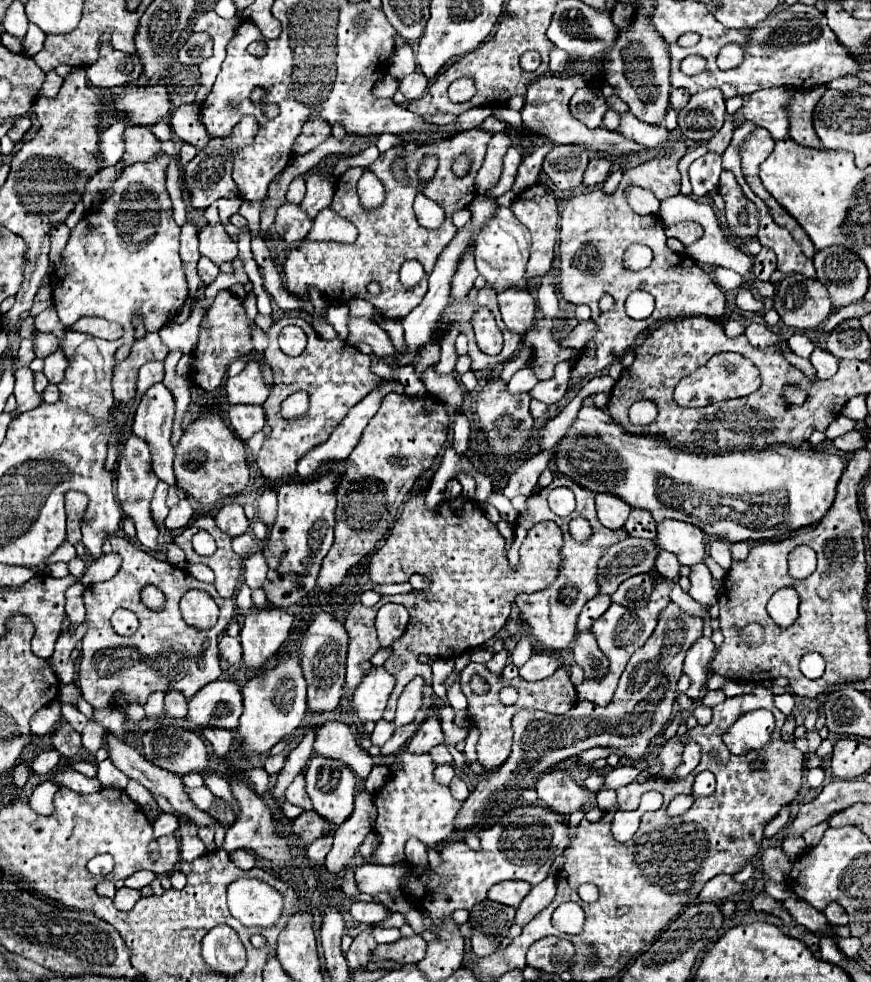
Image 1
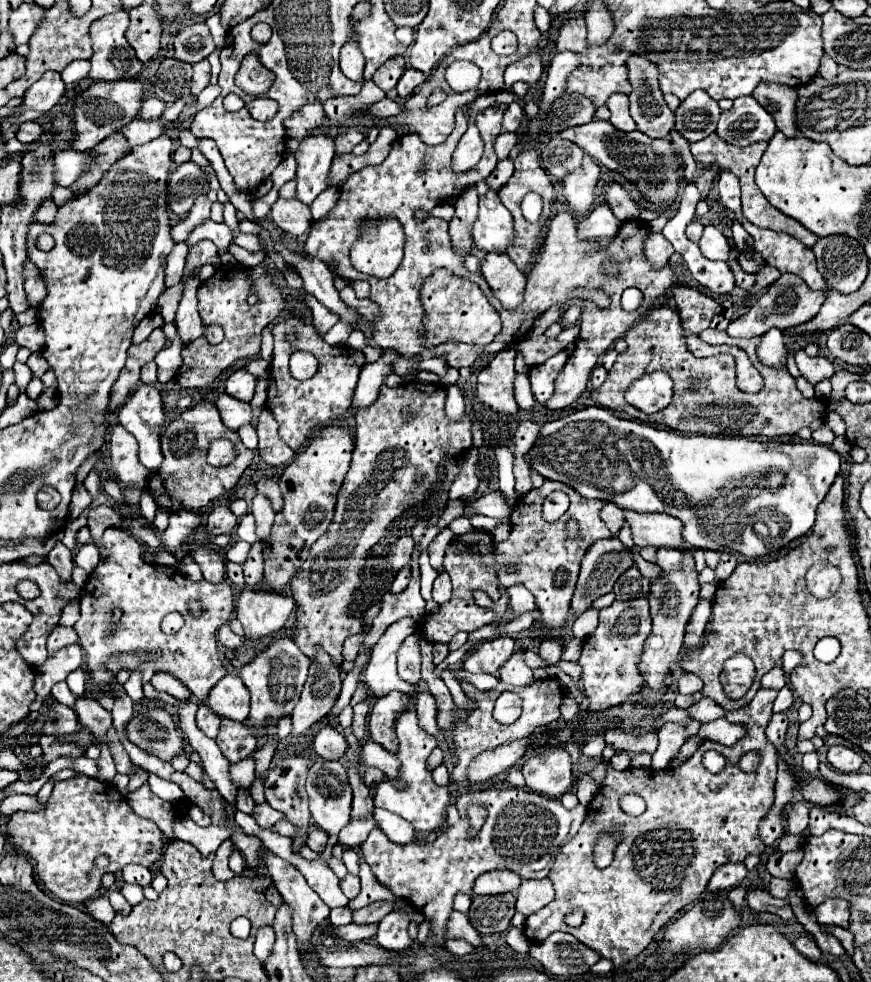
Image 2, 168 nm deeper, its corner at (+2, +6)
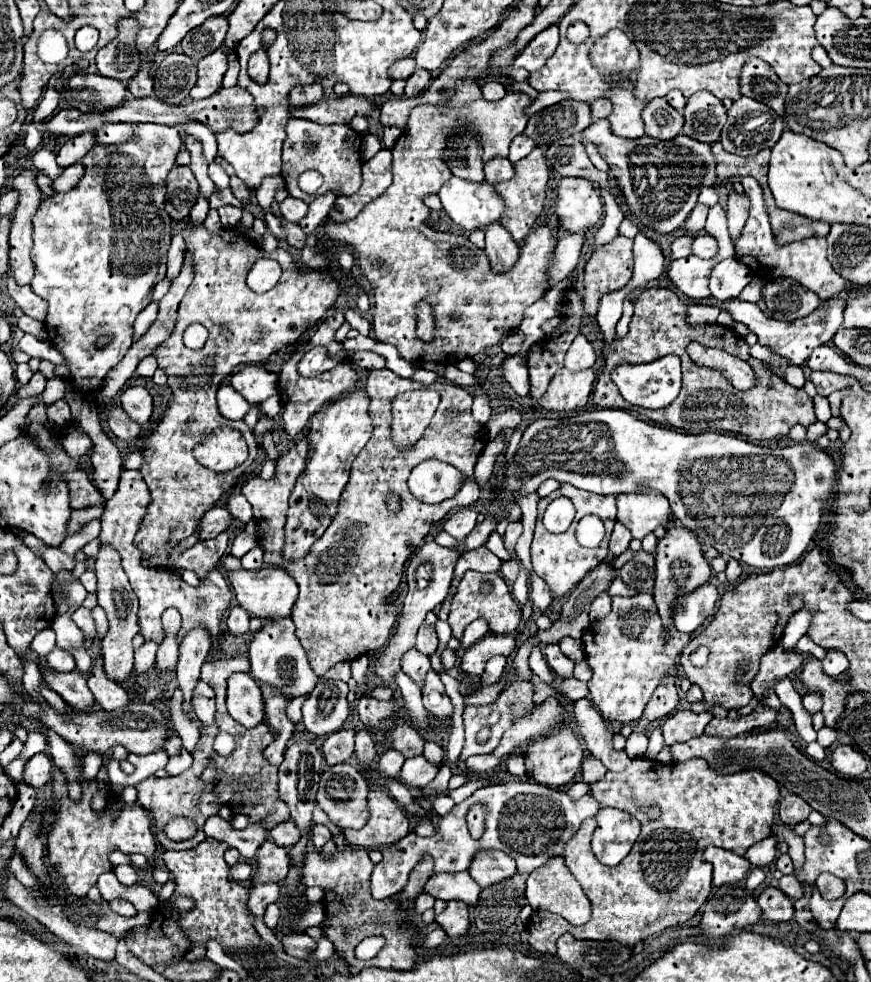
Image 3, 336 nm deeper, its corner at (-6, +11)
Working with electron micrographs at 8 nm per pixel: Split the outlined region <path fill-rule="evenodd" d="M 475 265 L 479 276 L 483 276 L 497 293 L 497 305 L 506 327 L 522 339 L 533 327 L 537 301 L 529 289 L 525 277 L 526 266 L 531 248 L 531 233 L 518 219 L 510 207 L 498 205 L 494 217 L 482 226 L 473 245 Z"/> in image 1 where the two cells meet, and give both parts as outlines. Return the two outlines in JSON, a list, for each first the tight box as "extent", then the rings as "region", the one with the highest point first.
[{"extent":[473,205,531,293],"region":[[[498,205],[494,217],[482,226],[473,248],[479,276],[483,276],[491,284],[495,293],[507,289],[530,290],[525,272],[531,248],[531,233],[515,218],[510,207]]]},{"extent":[497,289,537,339],"region":[[[507,289],[497,293],[497,305],[506,327],[522,339],[533,327],[537,301],[532,290]]]}]

